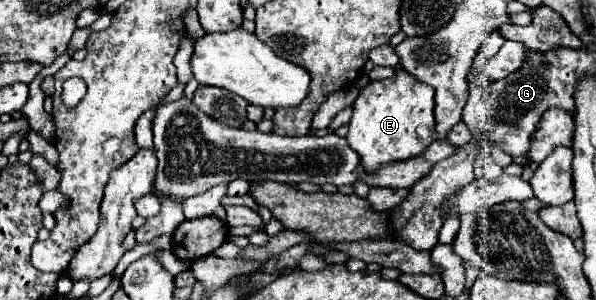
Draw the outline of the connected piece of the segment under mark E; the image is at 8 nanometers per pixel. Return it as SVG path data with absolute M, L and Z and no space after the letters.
M396 69L396 75L390 79L368 83L354 101L350 133L346 135L348 145L360 155L364 171L376 171L382 163L420 155L432 143L432 137L420 139L416 129L420 125L434 125L432 109L434 89L428 83L416 81L416 77L408 75L404 69Z

